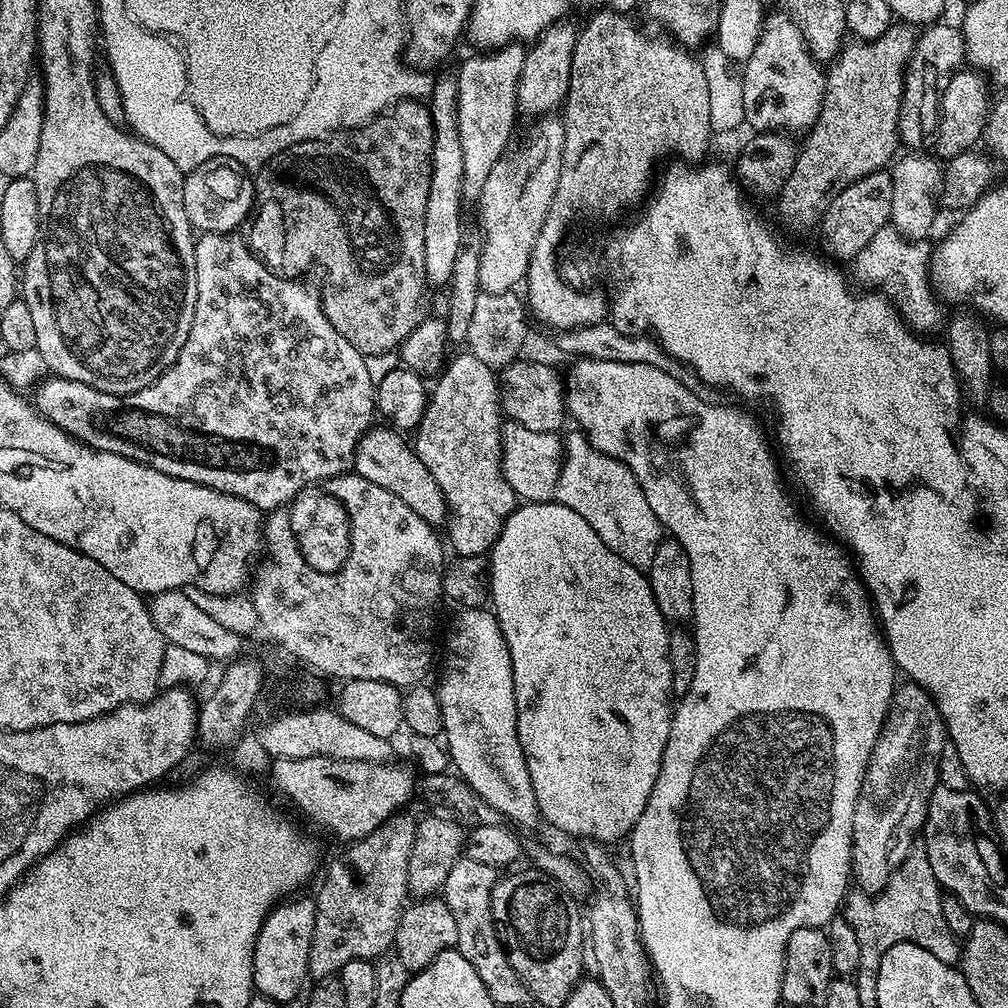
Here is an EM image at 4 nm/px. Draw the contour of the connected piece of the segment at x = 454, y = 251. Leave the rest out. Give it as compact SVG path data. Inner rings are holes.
M451 75L435 77L426 100L432 125L432 173L430 192L426 198L426 218L422 226L422 242L426 245L426 281L429 285L447 285L452 279L454 262L464 241L464 228L460 225L460 200L462 201L462 144L458 142L458 86Z

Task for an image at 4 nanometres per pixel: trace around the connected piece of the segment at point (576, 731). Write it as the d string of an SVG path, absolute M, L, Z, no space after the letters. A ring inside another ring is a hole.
M524 502L513 507L512 511L503 517L502 527L490 549L488 575L490 608L510 650L518 742L522 746L522 754L530 772L532 798L536 801L541 817L545 821L548 819L558 831L565 832L568 836L576 836L575 838L580 840L609 842L608 840L620 840L623 836L625 839L638 822L644 807L648 805L648 799L654 790L654 782L658 782L666 742L670 738L674 711L672 675L668 657L670 624L664 619L662 610L658 610L658 602L654 602L654 594L648 584L647 575L618 554L614 554L614 550L610 550L606 542L602 542L602 538L594 534L590 522L586 522L582 514L574 514L570 506L559 502L546 504Z

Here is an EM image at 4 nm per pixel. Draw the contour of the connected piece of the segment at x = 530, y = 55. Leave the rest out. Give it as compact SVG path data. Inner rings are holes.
M569 22L551 24L531 41L522 62L522 74L516 87L516 106L528 118L539 118L555 113L564 103L570 86L570 62L574 58L577 25Z

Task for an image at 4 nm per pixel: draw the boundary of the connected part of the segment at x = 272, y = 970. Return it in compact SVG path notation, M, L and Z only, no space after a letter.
M304 895L285 899L277 904L262 922L262 930L254 942L253 989L259 995L270 998L282 1006L288 1006L300 991L303 993L304 983L309 983L310 980L308 963L310 962L310 942L314 938L316 902L311 895Z

